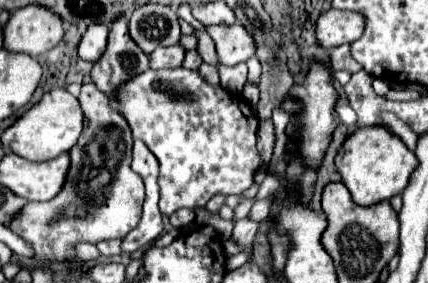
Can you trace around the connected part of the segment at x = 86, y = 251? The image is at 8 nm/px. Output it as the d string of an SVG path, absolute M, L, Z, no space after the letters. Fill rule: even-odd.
M77 244L75 252L77 252L77 258L79 258L79 260L87 260L87 262L97 260L97 258L101 256L99 250L97 250L93 244Z

